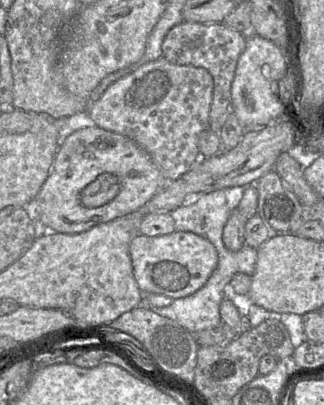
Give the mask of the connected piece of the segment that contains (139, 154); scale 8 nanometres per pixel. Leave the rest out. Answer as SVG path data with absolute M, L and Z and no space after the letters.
M98 126L65 135L52 170L35 197L38 218L49 231L77 234L132 213L165 183L151 156L136 142Z

